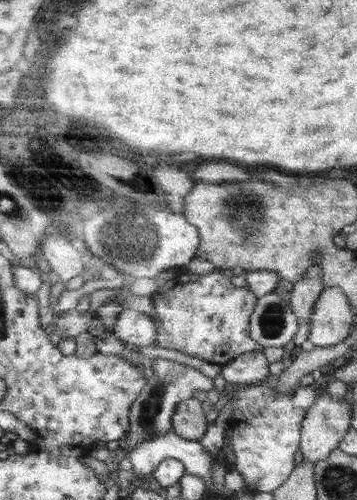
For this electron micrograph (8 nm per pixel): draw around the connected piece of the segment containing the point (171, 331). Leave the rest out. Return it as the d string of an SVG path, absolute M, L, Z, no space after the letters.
M217 270L205 275L181 271L152 295L155 317L159 320L157 346L201 358L219 367L229 363L242 353L248 353L248 351L262 353L264 347L248 336L248 316L252 313L256 299L257 297L249 289L234 287L229 279Z

